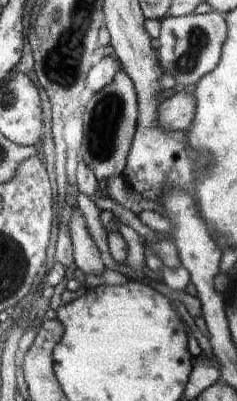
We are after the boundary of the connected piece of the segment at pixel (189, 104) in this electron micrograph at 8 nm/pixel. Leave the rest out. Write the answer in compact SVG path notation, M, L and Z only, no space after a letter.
M178 91L162 100L157 110L157 119L163 129L188 131L195 117L196 99L194 94Z

